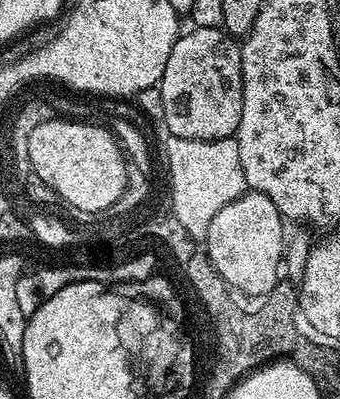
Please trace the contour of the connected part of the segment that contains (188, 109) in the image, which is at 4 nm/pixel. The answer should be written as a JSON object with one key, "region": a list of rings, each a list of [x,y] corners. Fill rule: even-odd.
{"region":[[[220,27],[191,28],[191,31],[180,33],[179,39],[173,44],[173,52],[169,52],[169,60],[165,60],[165,72],[158,84],[161,92],[161,100],[165,104],[165,116],[162,125],[167,126],[167,134],[173,138],[185,140],[221,140],[222,138],[234,138],[241,124],[241,104],[243,103],[243,77],[241,76],[241,46],[236,39],[232,38],[226,30]]]}

